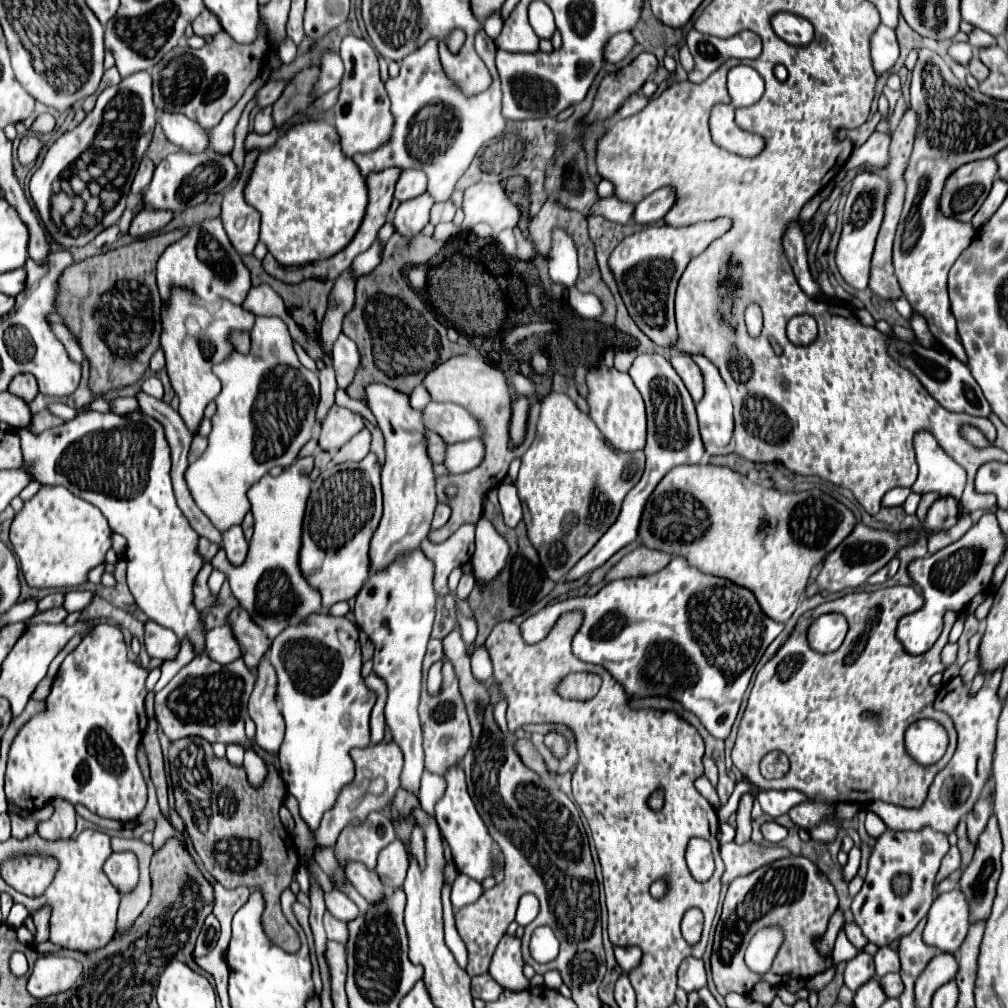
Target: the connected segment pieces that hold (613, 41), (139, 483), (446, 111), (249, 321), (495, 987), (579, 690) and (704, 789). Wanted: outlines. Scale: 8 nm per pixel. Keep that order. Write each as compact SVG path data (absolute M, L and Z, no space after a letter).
M620 32L614 34L606 46L604 46L604 60L606 62L620 62L634 46L634 38L630 32Z
M86 412L76 416L62 426L44 430L42 434L32 434L30 430L20 430L24 448L24 468L30 480L42 486L66 486L72 494L100 508L106 516L110 528L126 538L124 558L128 562L128 586L140 606L140 610L160 626L176 632L178 638L188 636L194 644L196 654L204 650L204 624L200 612L192 604L192 586L202 560L196 554L198 534L192 530L180 508L176 506L172 482L170 482L170 446L164 438L164 428L150 416L144 414L100 414Z
M478 30L474 48L492 74L490 88L476 96L464 96L446 78L438 58L436 40L428 40L420 50L408 54L408 58L402 60L400 74L386 82L386 92L392 100L392 116L394 116L392 142L388 142L388 146L382 146L380 150L374 150L372 154L356 154L356 158L352 158L364 176L394 166L418 168L428 176L428 192L434 196L436 202L450 198L458 178L468 170L476 152L488 140L502 134L506 122L500 112L502 90L494 64L496 46L492 38L484 34L484 30Z
M172 286L168 302L162 304L162 350L166 356L166 370L174 392L180 398L180 416L190 432L196 432L204 408L220 394L220 380L212 374L214 360L228 358L234 352L230 342L232 332L250 332L254 326L254 314L242 306L234 306L224 298L204 300L188 288Z
M490 974L472 978L472 996L474 998L480 998L484 1002L494 1002L502 994L502 990L504 988L498 982L494 982L494 978Z
M590 672L568 674L564 680L560 680L560 686L558 686L558 694L570 700L594 698L598 690L600 690L600 678Z
M700 776L700 778L696 780L696 788L698 788L698 792L700 792L714 808L720 808L720 800L718 800L716 788L710 784L710 780L708 780L706 776Z

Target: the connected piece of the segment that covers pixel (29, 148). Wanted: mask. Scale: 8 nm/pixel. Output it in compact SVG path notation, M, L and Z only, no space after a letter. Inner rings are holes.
M26 134L22 140L20 140L20 150L18 150L18 160L22 164L30 164L38 158L42 150L42 140L34 134Z

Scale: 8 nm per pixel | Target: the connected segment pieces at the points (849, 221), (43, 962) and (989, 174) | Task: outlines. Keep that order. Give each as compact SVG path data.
M862 172L852 180L852 188L844 208L844 226L836 252L836 264L842 278L856 290L868 288L870 260L876 244L876 234L880 232L880 222L884 220L886 198L888 198L888 180L882 178L878 172Z
M44 954L36 960L26 988L34 998L46 998L70 990L80 974L82 964L76 958Z
M994 158L974 160L952 172L940 198L942 214L960 222L970 222L988 198L996 172L998 166Z

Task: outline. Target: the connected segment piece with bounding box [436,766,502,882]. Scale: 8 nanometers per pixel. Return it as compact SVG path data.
M452 766L444 778L448 780L448 788L446 788L446 794L444 798L436 804L436 820L438 820L438 826L442 828L450 848L452 848L452 858L454 858L454 864L458 868L460 874L466 874L478 882L482 882L484 878L492 876L492 860L498 858L502 862L502 852L500 848L494 844L494 840L490 838L482 818L478 816L476 812L476 806L466 790L466 782L464 782L464 772L456 766Z

